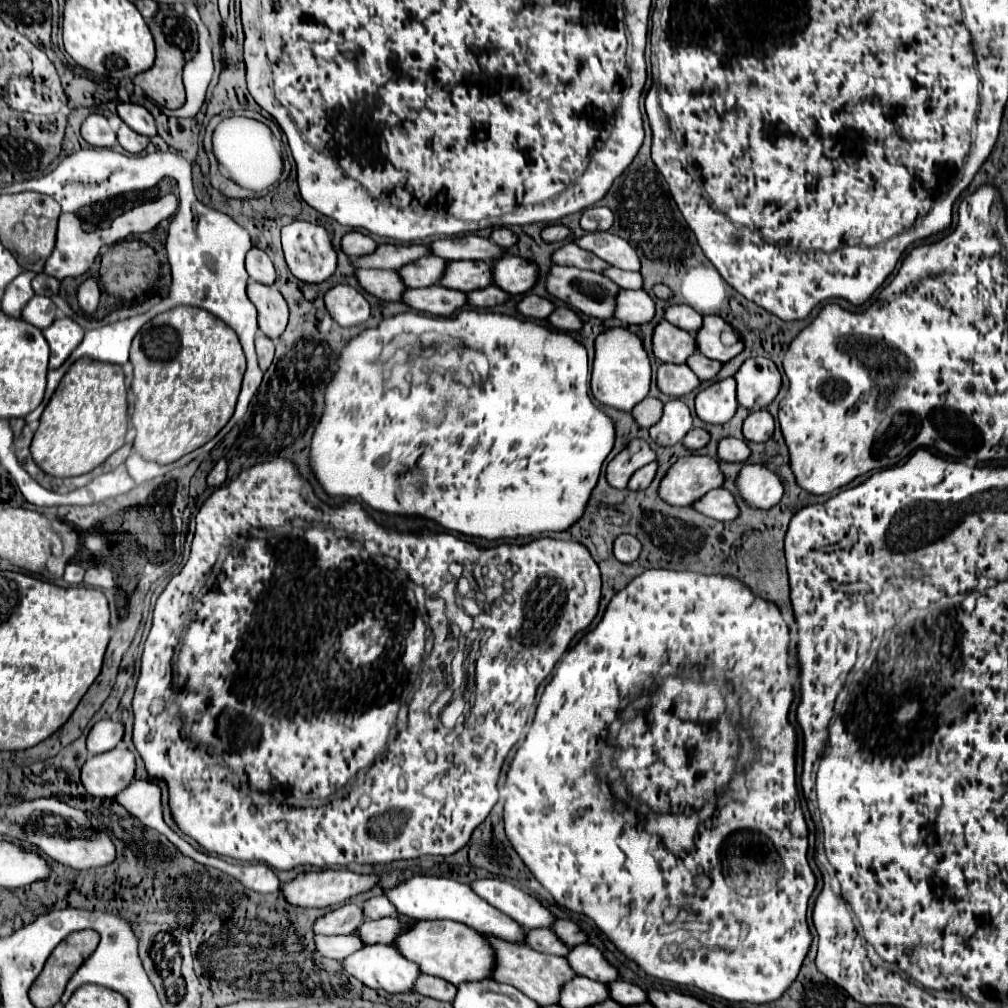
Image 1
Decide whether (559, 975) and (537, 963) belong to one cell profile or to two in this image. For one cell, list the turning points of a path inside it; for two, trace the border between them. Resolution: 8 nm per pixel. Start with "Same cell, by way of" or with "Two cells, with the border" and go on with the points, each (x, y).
Same cell, by way of (548, 969)

